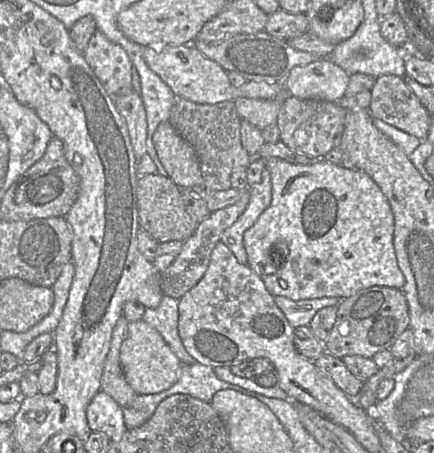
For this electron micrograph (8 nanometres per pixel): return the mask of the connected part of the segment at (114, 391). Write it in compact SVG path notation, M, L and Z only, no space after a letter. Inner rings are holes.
M121 315L113 329L111 345L101 378L101 390L110 395L123 408L131 407L139 395L127 382L120 362L120 348L127 333L128 324L127 319Z

